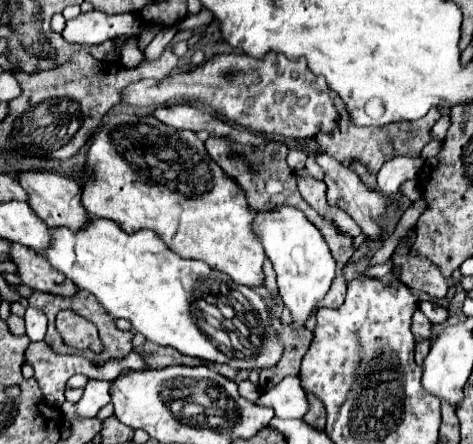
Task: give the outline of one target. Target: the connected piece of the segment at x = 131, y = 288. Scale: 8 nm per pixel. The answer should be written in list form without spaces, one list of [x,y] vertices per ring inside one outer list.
[[[90,216],[90,220],[76,232],[72,232],[70,228],[50,228],[50,248],[44,252],[48,262],[60,270],[68,280],[72,280],[80,290],[90,292],[92,296],[96,296],[96,300],[102,304],[102,308],[112,316],[112,318],[124,318],[132,324],[134,332],[140,332],[146,336],[146,340],[158,344],[158,340],[164,346],[172,346],[176,348],[180,354],[186,356],[196,356],[202,360],[210,360],[210,362],[226,362],[234,368],[242,368],[242,370],[252,370],[252,368],[264,368],[264,366],[272,366],[274,362],[260,362],[260,356],[250,356],[250,358],[228,358],[226,354],[222,354],[218,348],[214,348],[208,340],[208,336],[204,332],[200,332],[200,328],[196,326],[196,322],[192,320],[192,302],[194,302],[194,290],[200,278],[210,278],[216,276],[214,270],[200,262],[200,260],[186,260],[180,258],[176,252],[172,252],[164,240],[160,240],[160,236],[156,236],[156,232],[150,230],[138,230],[138,232],[124,232],[114,220],[102,220],[102,218],[94,218]]]

